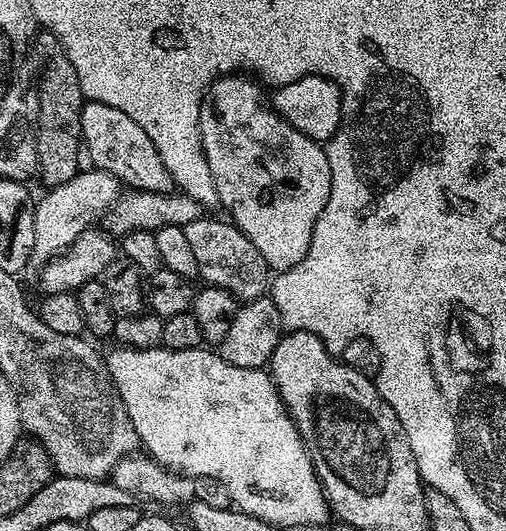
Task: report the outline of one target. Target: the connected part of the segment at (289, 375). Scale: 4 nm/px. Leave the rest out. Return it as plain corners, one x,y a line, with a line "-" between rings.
298,329
286,332
271,355
267,372
272,377
285,408
289,413
297,413
297,417
309,409
309,397
313,397
313,393
341,393
341,397
349,397
349,401
357,401
357,405
377,405
377,413
391,412
389,404
379,395
376,384
345,365
334,354
328,353
314,333

